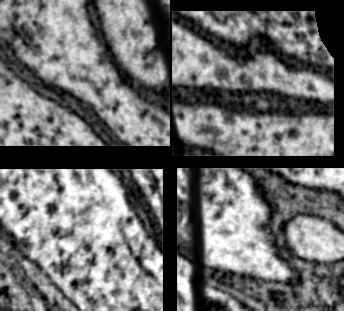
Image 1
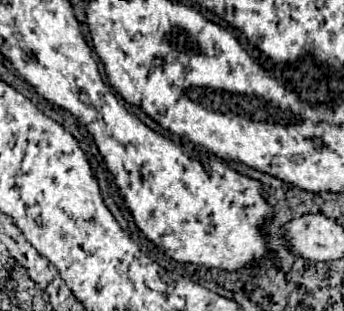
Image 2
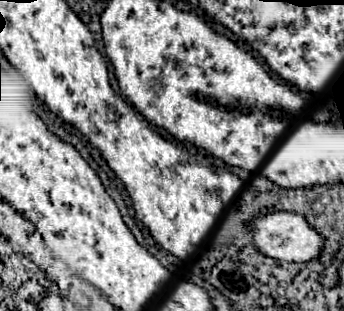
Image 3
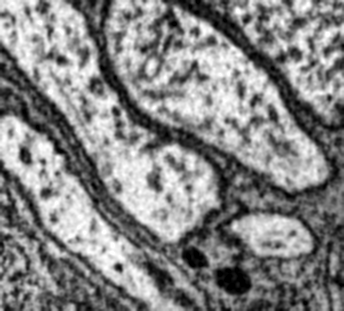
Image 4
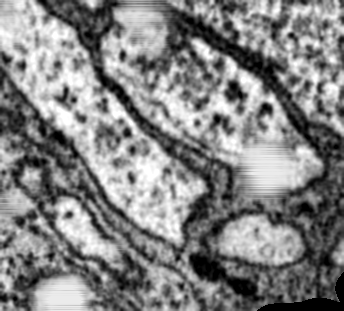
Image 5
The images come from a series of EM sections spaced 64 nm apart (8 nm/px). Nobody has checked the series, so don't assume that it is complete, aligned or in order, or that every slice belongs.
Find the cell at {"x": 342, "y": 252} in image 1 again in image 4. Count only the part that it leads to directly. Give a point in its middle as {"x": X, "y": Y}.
{"x": 269, "y": 235}

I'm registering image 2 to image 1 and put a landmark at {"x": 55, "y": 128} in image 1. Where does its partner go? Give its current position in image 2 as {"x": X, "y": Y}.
{"x": 48, "y": 142}

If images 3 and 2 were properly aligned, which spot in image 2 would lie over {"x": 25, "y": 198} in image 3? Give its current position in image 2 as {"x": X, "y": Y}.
{"x": 10, "y": 187}

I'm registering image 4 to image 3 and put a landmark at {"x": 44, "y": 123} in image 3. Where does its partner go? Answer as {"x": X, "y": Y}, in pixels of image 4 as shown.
{"x": 29, "y": 98}

